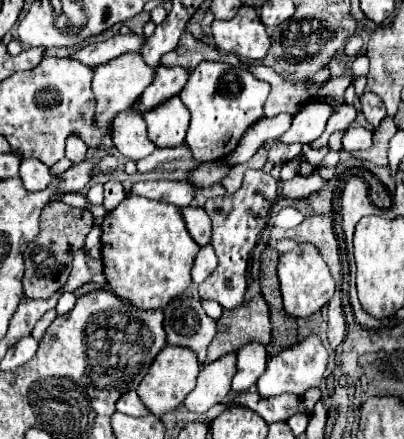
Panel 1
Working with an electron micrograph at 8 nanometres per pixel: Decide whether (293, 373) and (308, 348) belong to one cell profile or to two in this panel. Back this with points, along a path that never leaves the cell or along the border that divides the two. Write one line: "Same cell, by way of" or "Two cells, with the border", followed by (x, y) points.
Same cell, by way of (300, 362)

